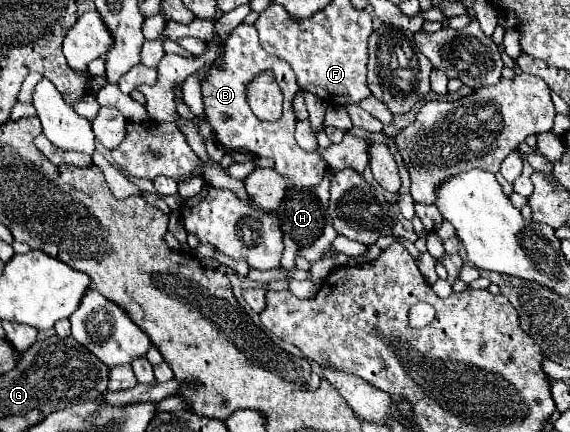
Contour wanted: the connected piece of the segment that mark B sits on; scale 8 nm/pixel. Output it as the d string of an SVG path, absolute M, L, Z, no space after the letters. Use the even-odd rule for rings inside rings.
M240 24L238 28L232 30L232 34L228 36L226 44L226 56L224 56L224 66L222 70L218 68L210 68L208 80L202 82L202 96L204 96L204 106L206 106L206 118L214 130L216 140L230 150L246 150L252 152L254 156L262 156L262 158L270 158L274 160L276 170L286 176L294 186L298 188L312 188L316 184L320 184L324 172L326 172L326 162L322 160L322 156L318 152L306 152L302 150L296 140L294 140L294 126L296 126L296 116L292 112L292 100L296 96L296 92L300 90L296 84L296 76L290 68L290 64L280 62L276 58L272 58L270 54L266 54L260 48L260 40L258 40L258 32L252 24ZM270 70L282 90L284 96L284 110L282 116L274 122L266 122L256 118L256 114L252 114L248 100L246 100L246 88L248 84L262 72Z

